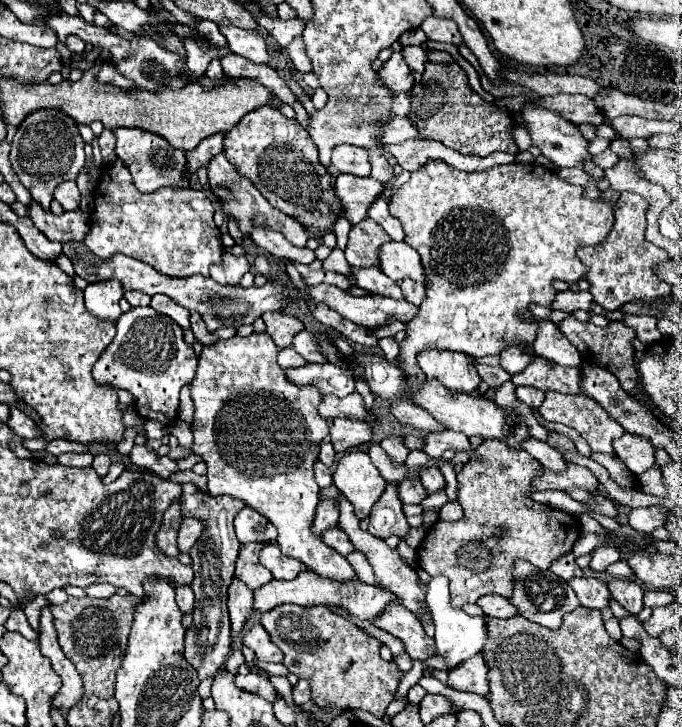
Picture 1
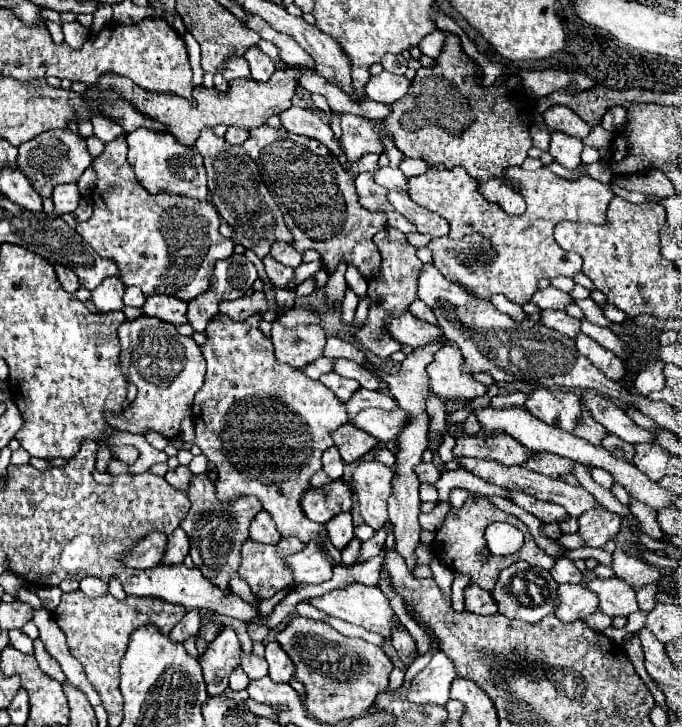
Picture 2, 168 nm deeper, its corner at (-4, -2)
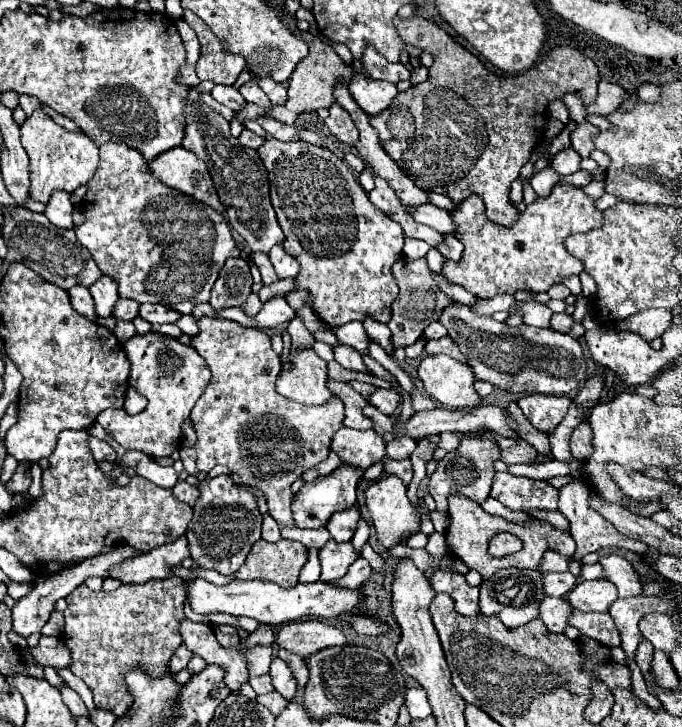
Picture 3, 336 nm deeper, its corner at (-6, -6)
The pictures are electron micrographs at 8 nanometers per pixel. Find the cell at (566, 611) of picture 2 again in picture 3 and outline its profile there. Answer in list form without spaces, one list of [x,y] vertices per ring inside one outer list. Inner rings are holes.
[[[545,597],[543,603],[539,605],[539,617],[553,633],[565,631],[569,627],[571,615],[573,607],[565,597]]]

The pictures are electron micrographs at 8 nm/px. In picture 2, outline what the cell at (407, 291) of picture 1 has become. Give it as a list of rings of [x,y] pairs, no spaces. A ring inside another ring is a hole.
[[[417,299],[413,303],[413,307],[409,307],[409,311],[413,311],[413,315],[417,315],[417,319],[421,319],[421,321],[431,323],[431,325],[437,325],[437,319],[435,319],[433,311],[425,303],[421,303],[421,299]]]

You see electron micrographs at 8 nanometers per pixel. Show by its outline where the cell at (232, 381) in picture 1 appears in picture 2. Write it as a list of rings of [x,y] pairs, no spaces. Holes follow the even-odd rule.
[[[217,315],[209,321],[205,337],[207,341],[201,345],[201,353],[207,361],[207,375],[193,401],[193,445],[197,445],[201,453],[217,465],[217,497],[221,501],[229,501],[237,495],[255,495],[259,497],[263,509],[273,517],[277,531],[283,537],[297,537],[303,543],[315,539],[323,545],[321,541],[327,537],[325,527],[309,521],[299,501],[301,493],[309,489],[309,477],[315,471],[321,471],[321,453],[333,445],[331,431],[349,421],[345,403],[341,403],[321,381],[313,381],[293,367],[281,367],[275,361],[271,339],[257,327],[235,323],[233,319]]]

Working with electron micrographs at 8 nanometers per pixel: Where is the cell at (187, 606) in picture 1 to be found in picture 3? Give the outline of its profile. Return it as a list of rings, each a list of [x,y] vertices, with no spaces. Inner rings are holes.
[[[181,643],[179,647],[177,647],[177,651],[175,651],[175,655],[171,657],[171,661],[169,661],[169,669],[173,671],[173,673],[179,673],[187,663],[189,663],[189,659],[191,659],[191,651]]]

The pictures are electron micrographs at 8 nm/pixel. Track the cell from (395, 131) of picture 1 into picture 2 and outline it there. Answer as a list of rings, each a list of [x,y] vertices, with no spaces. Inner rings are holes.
[[[349,113],[339,115],[341,121],[341,145],[348,161],[355,161],[365,153],[381,154],[384,150],[381,137],[387,135],[383,121],[373,121]]]

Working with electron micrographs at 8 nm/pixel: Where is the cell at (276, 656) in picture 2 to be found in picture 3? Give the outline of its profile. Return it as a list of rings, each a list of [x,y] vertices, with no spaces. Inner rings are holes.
[[[273,657],[269,675],[271,675],[273,687],[275,687],[287,701],[291,701],[291,697],[295,695],[295,689],[297,689],[297,681],[295,681],[295,675],[293,675],[291,667],[289,667],[281,657]]]

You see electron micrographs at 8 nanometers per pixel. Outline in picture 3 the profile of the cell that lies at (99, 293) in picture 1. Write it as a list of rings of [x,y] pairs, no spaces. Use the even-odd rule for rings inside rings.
[[[103,275],[101,279],[97,279],[91,287],[89,287],[91,295],[93,295],[93,301],[95,301],[95,309],[97,309],[97,315],[99,317],[111,317],[113,315],[113,307],[119,299],[117,295],[117,283]]]

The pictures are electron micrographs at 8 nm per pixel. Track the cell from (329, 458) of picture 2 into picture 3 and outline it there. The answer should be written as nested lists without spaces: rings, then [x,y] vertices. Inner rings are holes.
[[[331,451],[331,453],[329,453],[329,457],[327,457],[325,461],[321,461],[315,469],[305,471],[305,473],[303,473],[303,479],[305,479],[305,481],[315,481],[317,477],[329,475],[329,473],[333,473],[333,471],[339,467],[339,463],[341,463],[341,459]]]

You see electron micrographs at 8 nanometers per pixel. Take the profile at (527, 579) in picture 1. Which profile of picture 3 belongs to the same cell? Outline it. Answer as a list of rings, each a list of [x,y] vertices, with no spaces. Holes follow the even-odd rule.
[[[501,569],[491,579],[483,581],[479,585],[481,597],[479,607],[483,615],[495,615],[503,621],[505,627],[519,627],[539,617],[539,605],[545,599],[543,595],[543,573],[541,571],[529,571],[529,569]]]

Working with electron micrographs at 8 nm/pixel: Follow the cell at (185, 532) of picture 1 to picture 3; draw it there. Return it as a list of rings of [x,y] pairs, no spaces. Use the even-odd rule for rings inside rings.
[[[181,535],[173,543],[165,543],[135,559],[127,559],[119,569],[111,571],[109,577],[119,579],[121,583],[147,583],[149,579],[167,579],[171,577],[171,569],[179,567],[187,557],[187,537]]]

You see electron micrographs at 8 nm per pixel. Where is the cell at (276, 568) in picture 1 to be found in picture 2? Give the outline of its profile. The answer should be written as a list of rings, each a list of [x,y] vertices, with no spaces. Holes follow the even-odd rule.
[[[307,543],[301,553],[295,553],[285,559],[293,569],[295,583],[323,583],[333,577],[333,565],[329,563],[325,551],[317,543]]]

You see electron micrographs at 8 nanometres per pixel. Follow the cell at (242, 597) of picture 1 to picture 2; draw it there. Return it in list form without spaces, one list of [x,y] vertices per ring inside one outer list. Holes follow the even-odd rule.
[[[231,627],[223,629],[219,637],[209,643],[209,651],[199,657],[203,679],[207,685],[207,695],[221,695],[229,687],[229,673],[239,667],[241,643]]]

